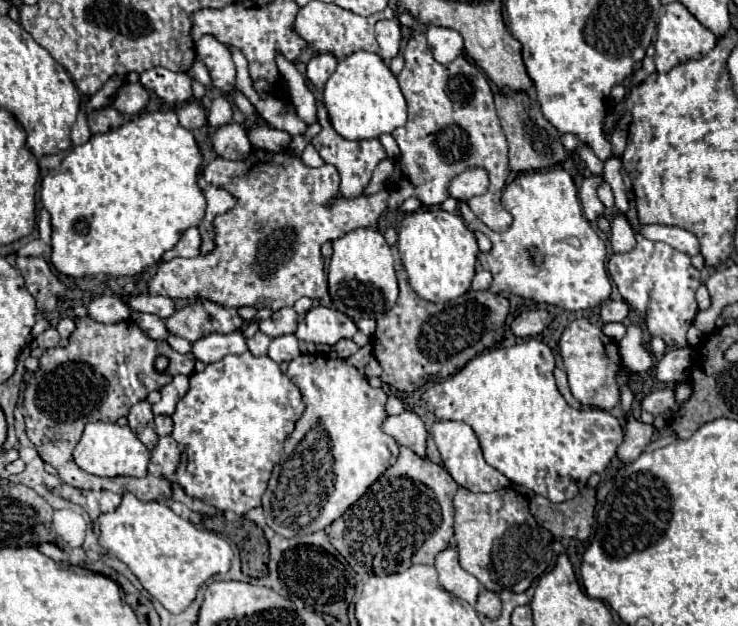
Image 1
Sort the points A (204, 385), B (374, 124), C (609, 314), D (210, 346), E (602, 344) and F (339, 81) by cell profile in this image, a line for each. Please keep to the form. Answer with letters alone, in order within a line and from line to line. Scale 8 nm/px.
A
B F
C
D
E

